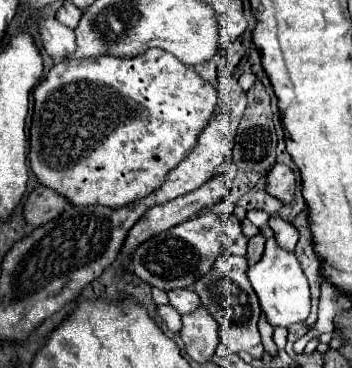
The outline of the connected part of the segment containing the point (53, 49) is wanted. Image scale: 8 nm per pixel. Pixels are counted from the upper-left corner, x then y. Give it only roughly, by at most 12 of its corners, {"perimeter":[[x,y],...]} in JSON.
{"perimeter":[[55,18],[39,26],[41,42],[53,60],[77,48],[75,32]]}

